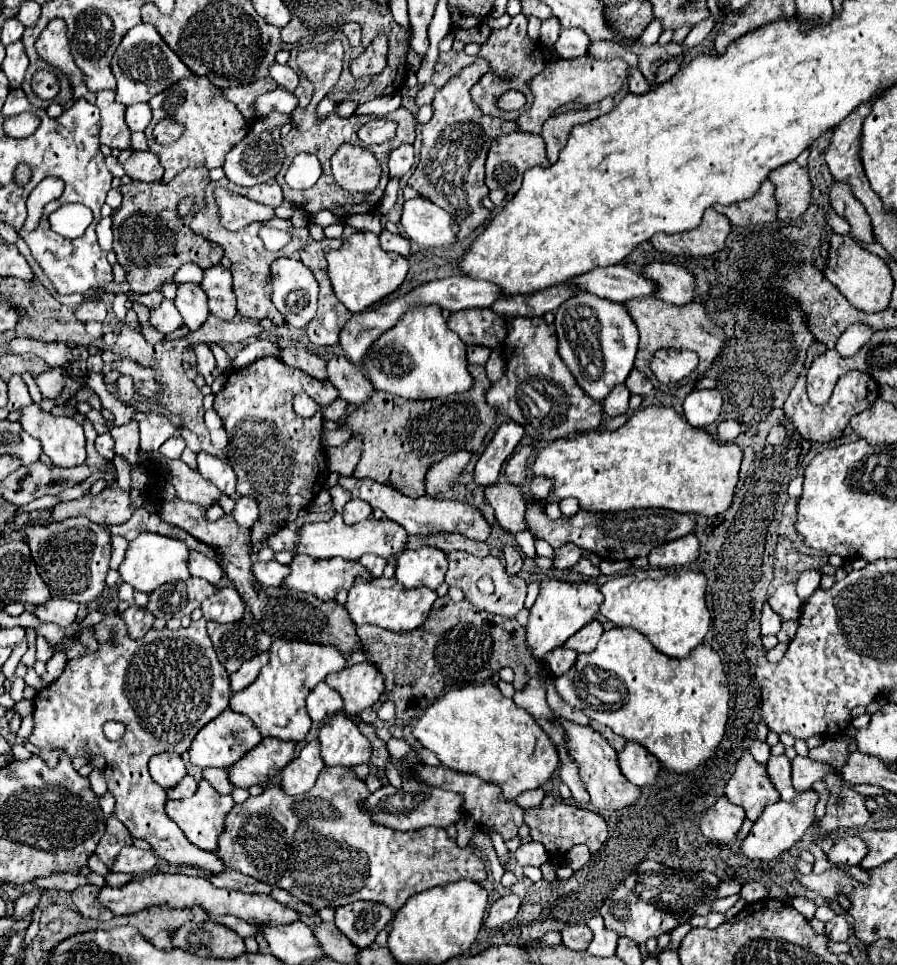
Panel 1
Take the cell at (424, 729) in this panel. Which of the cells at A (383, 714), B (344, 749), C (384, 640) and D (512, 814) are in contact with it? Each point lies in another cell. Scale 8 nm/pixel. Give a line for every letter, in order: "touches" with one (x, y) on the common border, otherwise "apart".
A: apart
B: apart
C: touches (430, 705)
D: touches (480, 778)

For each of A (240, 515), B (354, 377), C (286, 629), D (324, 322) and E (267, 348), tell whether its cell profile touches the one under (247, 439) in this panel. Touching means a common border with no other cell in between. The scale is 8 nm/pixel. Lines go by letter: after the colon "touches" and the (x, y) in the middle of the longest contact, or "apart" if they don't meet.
A: touches (257, 506)
B: touches (334, 387)
C: touches (251, 543)
D: apart
E: touches (258, 359)

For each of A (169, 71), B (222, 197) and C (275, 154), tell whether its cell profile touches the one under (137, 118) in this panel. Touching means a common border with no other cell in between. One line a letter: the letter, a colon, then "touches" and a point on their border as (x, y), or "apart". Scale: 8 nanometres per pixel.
A: touches (137, 103)
B: apart
C: apart

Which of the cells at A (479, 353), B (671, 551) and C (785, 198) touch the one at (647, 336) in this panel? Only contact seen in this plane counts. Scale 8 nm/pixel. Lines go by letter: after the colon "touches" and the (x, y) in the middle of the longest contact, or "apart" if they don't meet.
A: apart
B: apart
C: apart

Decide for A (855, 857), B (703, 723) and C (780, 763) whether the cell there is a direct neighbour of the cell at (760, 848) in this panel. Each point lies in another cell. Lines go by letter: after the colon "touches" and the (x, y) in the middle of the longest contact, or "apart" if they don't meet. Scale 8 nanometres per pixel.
A: apart
B: apart
C: touches (789, 800)

